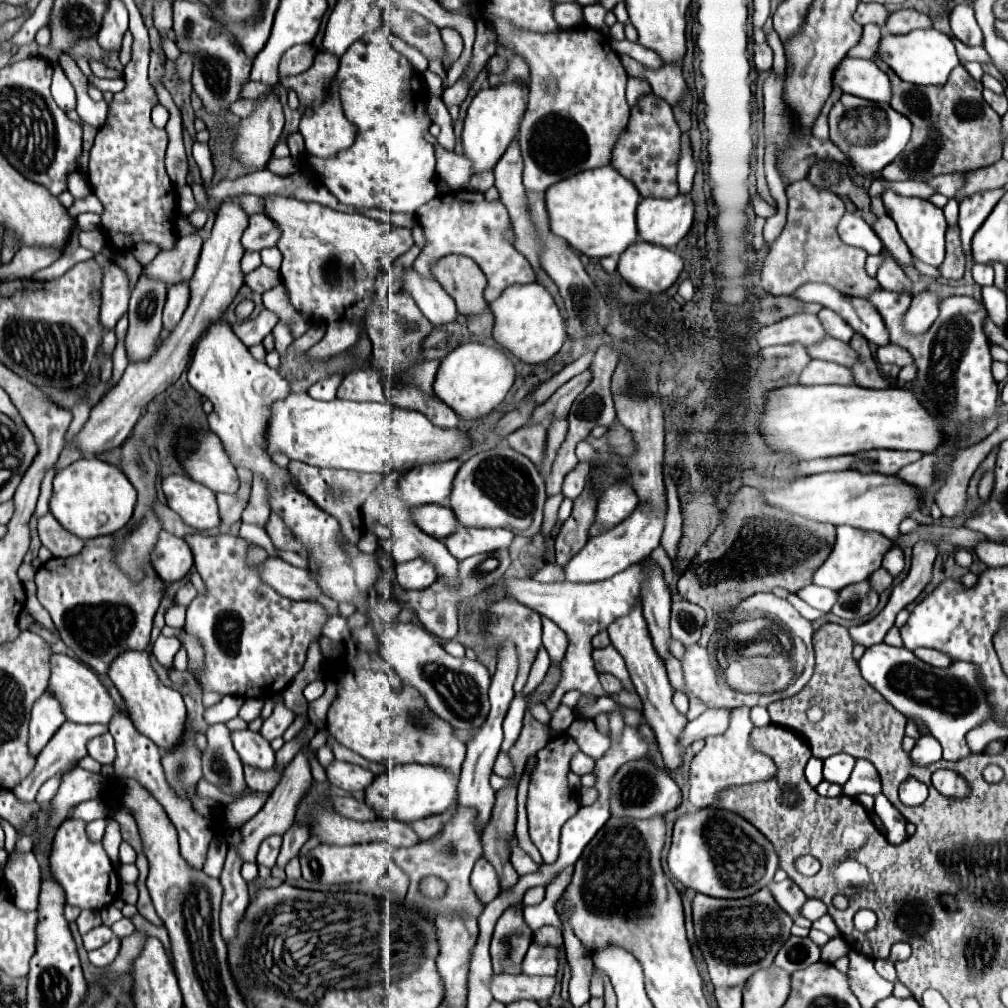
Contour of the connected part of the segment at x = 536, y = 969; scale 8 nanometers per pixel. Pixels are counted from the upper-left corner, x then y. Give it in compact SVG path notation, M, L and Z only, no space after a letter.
M532 943L524 957L522 971L526 975L556 975L558 959L560 959L558 953L560 953L560 949L556 945Z

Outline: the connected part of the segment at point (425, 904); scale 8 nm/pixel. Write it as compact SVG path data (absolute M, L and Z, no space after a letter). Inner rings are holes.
M458 807L458 813L454 815L454 819L450 823L446 823L444 829L436 837L422 841L422 843L408 847L408 849L396 849L394 851L394 861L410 877L410 889L406 895L406 905L416 907L428 919L434 919L438 915L450 915L450 913L470 913L470 915L478 917L484 909L484 905L480 905L478 897L474 895L474 891L468 883L474 863L482 857L482 841L480 841L478 829L474 825L474 819L476 819L474 809ZM428 875L434 875L446 883L446 893L442 899L426 899L420 893L420 881Z

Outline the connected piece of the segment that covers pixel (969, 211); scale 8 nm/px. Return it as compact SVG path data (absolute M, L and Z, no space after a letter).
M992 189L988 193L974 193L972 197L964 197L960 201L960 233L962 233L962 247L964 253L970 253L970 241L974 233L980 229L980 225L986 221L990 211L996 207L1000 197L1004 195L1004 189Z

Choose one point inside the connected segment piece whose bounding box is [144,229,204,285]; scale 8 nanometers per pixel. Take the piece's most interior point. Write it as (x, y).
(178, 264)

